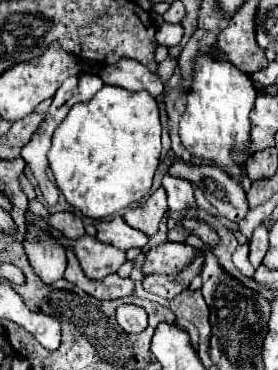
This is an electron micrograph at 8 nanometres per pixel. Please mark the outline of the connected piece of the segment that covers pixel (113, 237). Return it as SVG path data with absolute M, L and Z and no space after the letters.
M114 216L104 222L96 222L96 238L104 244L112 244L118 250L128 252L130 248L144 248L148 244L146 234L130 228L122 216Z

